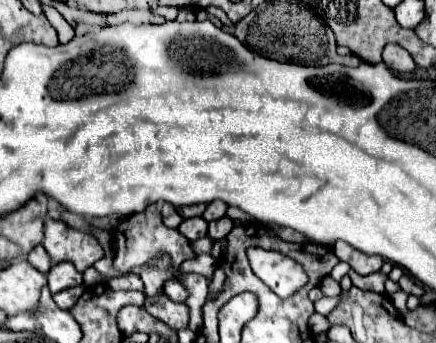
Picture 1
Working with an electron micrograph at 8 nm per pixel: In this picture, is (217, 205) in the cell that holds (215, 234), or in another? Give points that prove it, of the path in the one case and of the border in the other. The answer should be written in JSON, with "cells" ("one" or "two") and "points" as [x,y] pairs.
{"cells":"two","points":[[209,223],[214,220],[219,220],[223,217]]}

